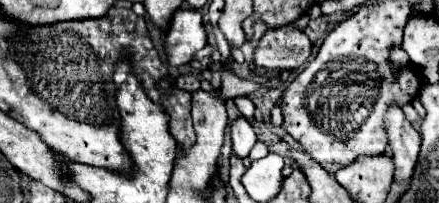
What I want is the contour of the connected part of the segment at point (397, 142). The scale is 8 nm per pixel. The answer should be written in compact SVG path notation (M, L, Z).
M391 106L385 114L385 128L389 134L389 146L395 160L395 182L409 184L417 166L421 150L421 134L411 126L397 106Z

